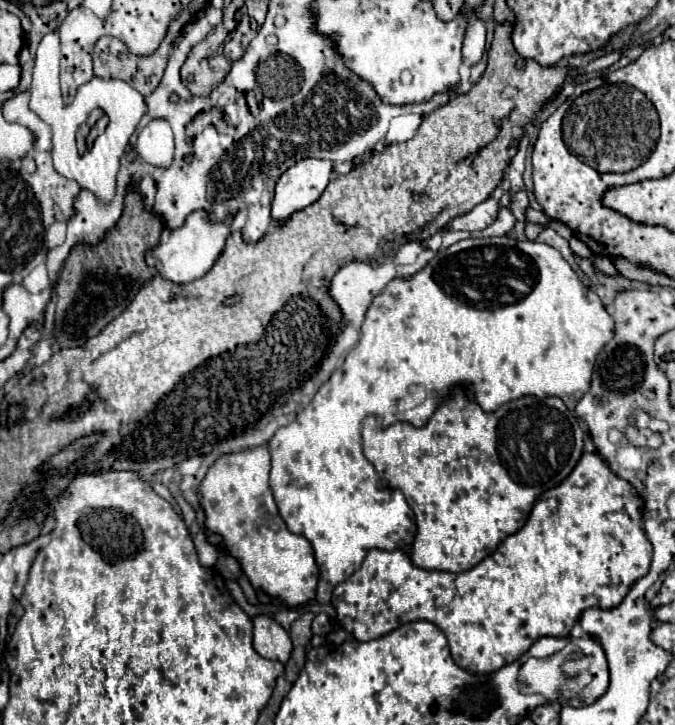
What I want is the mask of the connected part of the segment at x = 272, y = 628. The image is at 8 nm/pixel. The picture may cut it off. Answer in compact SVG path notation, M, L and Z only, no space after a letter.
M254 616L254 648L258 654L270 660L286 662L292 652L292 642L288 632L270 616Z

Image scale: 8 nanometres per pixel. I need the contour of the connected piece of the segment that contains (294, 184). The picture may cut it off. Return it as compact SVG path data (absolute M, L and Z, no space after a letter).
M302 158L290 166L276 182L272 200L272 222L280 224L292 212L316 202L332 176L332 162L320 158Z

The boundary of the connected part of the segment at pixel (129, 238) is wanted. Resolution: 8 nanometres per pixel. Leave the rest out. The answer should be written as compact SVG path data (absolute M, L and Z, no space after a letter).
M130 186L124 198L124 212L116 226L108 230L98 244L76 244L72 248L56 288L56 344L60 348L84 344L132 302L142 284L156 274L144 256L146 250L160 240L162 230L162 216L154 210L146 210L144 196L136 186Z

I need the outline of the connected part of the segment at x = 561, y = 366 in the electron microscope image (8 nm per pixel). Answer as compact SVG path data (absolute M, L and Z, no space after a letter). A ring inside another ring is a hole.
M498 236L498 238L468 238L468 240L460 240L456 244L452 244L446 250L440 250L420 272L416 272L410 278L394 278L386 290L376 296L376 300L372 302L372 306L368 308L366 320L362 324L360 330L360 340L356 344L356 348L346 356L346 362L330 376L330 380L316 392L314 400L302 408L302 412L298 412L298 416L294 418L292 424L282 426L270 440L270 454L272 454L272 470L270 470L270 490L274 494L274 500L278 504L280 516L284 518L284 522L288 524L288 530L304 536L310 540L312 548L314 548L314 556L316 556L316 564L320 570L320 580L318 580L318 592L316 592L316 600L320 604L330 602L332 590L336 584L348 580L348 576L352 576L352 572L356 568L360 568L364 556L372 550L372 548L380 548L380 550L406 550L416 534L416 522L414 522L414 512L408 506L408 502L404 500L404 496L400 492L380 492L378 488L378 474L374 470L370 470L370 462L364 458L362 454L362 420L366 416L378 416L380 422L384 426L394 424L396 420L408 420L410 424L426 424L428 416L432 416L432 412L436 410L436 406L440 404L440 400L448 394L448 390L454 384L464 384L470 386L470 392L476 396L476 402L486 410L492 412L496 410L500 404L506 404L508 400L516 400L520 396L558 396L570 410L576 408L576 404L580 402L580 398L588 392L590 388L590 378L594 372L594 362L598 352L612 340L614 336L614 320L610 318L610 314L606 312L606 308L602 306L600 298L588 288L584 286L576 272L570 268L570 264L562 258L562 254L542 242L532 242L532 240L516 240L510 236ZM410 386L424 386L428 392L428 398L424 404L408 410L408 412L398 412L396 404L400 398L404 398L408 394Z

